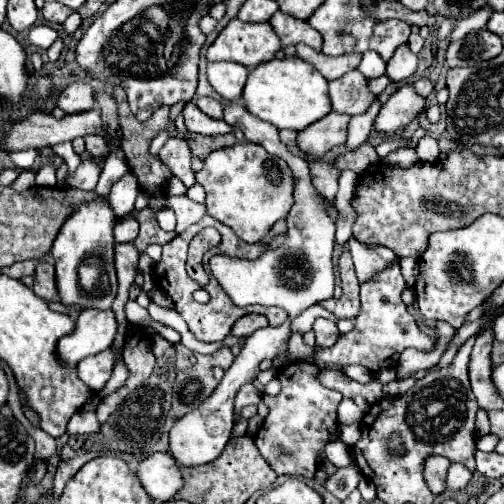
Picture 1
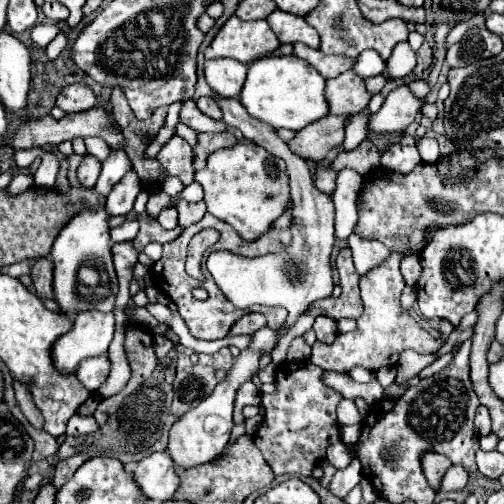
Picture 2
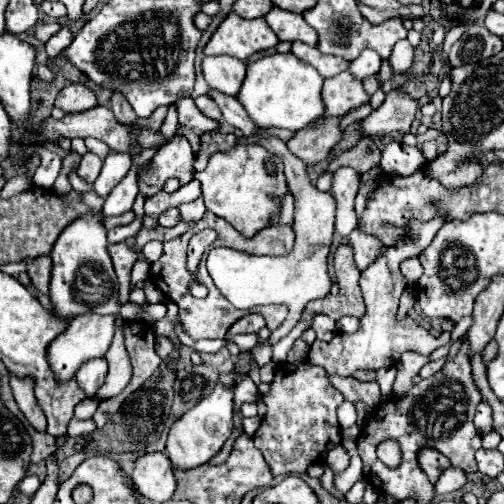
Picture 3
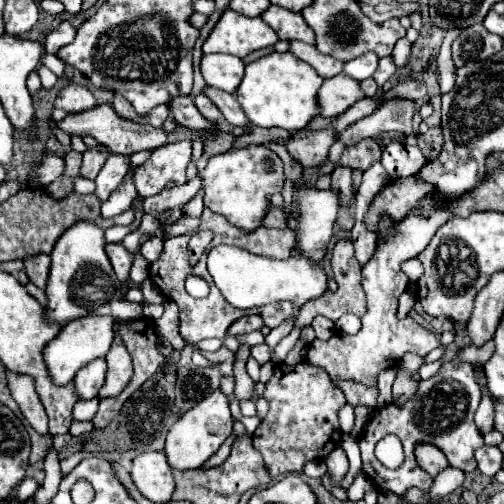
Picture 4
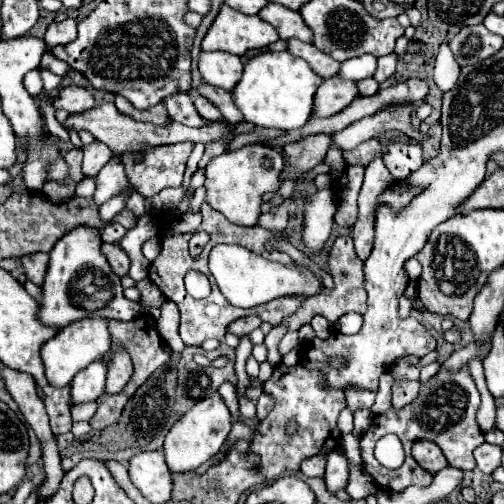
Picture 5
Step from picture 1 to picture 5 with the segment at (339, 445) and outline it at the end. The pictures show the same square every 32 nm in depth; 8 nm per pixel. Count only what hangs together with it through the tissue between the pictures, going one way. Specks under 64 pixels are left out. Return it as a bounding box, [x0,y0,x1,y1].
[324,452,348,494]

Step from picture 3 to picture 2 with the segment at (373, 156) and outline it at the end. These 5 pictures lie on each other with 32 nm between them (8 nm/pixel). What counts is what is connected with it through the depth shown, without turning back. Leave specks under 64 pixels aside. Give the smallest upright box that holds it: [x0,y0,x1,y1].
[330,138,380,176]

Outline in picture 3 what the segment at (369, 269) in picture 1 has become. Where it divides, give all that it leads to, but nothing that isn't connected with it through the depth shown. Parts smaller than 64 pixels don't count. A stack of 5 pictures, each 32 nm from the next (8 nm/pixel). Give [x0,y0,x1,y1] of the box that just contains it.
[348,226,382,270]

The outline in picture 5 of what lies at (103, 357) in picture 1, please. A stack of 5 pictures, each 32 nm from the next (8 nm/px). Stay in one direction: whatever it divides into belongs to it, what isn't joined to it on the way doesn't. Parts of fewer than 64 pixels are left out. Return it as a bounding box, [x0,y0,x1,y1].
[70,360,106,406]

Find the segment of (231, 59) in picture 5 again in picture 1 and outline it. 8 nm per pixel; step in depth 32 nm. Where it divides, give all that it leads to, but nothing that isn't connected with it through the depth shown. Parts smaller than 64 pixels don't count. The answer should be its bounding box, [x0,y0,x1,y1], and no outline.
[208,60,248,100]

